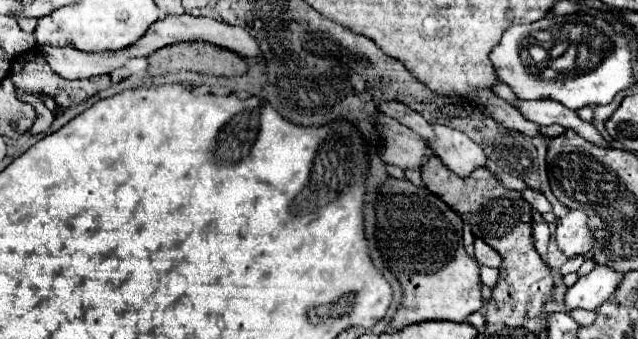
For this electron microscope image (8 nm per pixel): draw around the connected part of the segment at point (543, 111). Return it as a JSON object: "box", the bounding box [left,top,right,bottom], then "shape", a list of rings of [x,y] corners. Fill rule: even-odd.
{"box":[513,100,611,146],"shape":[[[519,100],[513,104],[529,122],[535,122],[539,126],[549,126],[549,124],[561,124],[563,128],[571,128],[589,142],[597,146],[611,146],[607,138],[603,138],[597,128],[591,122],[579,120],[579,116],[573,110],[567,110],[565,106],[553,102],[553,100]]]}

